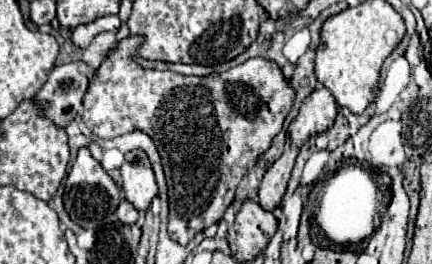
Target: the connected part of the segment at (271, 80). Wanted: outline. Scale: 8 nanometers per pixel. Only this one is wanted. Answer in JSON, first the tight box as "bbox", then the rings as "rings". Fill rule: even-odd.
{"bbox":[83,35,295,245],"rings":[[[129,35],[119,41],[117,49],[99,67],[95,79],[91,79],[89,91],[83,99],[83,121],[101,139],[113,139],[129,131],[145,131],[159,149],[163,171],[169,187],[169,237],[187,245],[199,231],[221,221],[225,209],[235,197],[235,189],[247,171],[247,163],[265,153],[273,137],[281,131],[285,115],[293,105],[295,91],[283,79],[281,69],[267,59],[255,57],[237,65],[225,73],[213,73],[207,77],[185,77],[171,71],[149,71],[133,63],[135,49],[141,37]]]}

